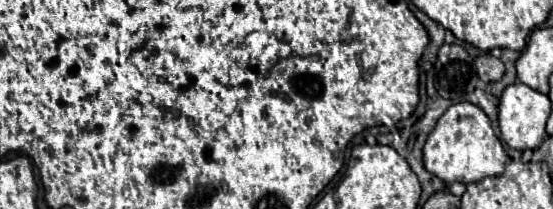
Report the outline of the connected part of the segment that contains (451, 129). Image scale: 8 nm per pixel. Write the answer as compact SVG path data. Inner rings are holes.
M457 103L445 111L445 115L437 121L435 129L431 131L423 147L423 161L425 169L443 179L445 183L473 183L485 177L501 175L505 171L507 153L499 137L493 133L491 121L485 111L473 103Z

